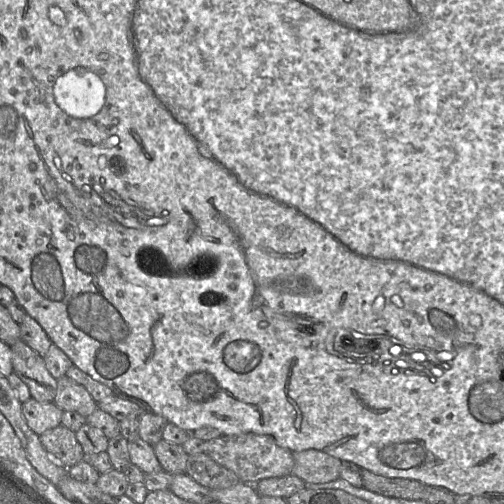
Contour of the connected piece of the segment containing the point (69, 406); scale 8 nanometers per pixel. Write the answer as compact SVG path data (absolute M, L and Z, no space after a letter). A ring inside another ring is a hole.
M66 375L57 380L55 404L63 411L74 411L85 418L96 409L97 402L82 385L74 382Z

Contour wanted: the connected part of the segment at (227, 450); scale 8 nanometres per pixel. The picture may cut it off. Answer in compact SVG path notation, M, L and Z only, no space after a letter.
M258 434L222 435L205 442L205 453L218 464L234 472L241 482L254 485L260 480L291 474L294 457L273 437Z

